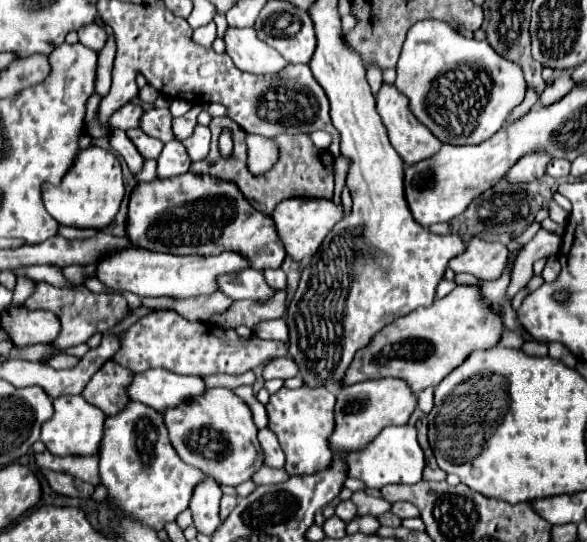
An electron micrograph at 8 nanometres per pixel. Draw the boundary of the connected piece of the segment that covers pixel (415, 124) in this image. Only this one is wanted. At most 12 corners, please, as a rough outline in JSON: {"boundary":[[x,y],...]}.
{"boundary":[[382,85],[376,109],[406,165],[440,145],[394,85]]}

